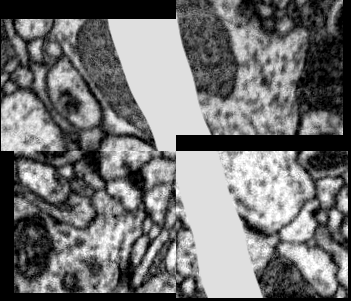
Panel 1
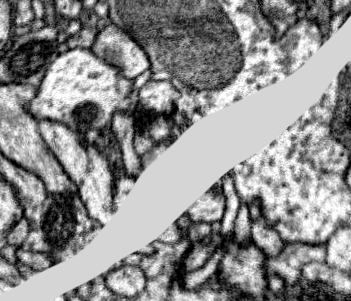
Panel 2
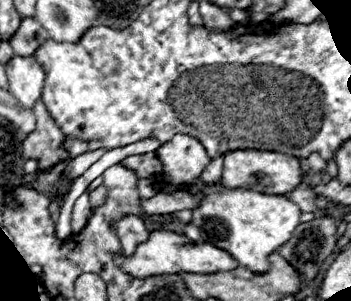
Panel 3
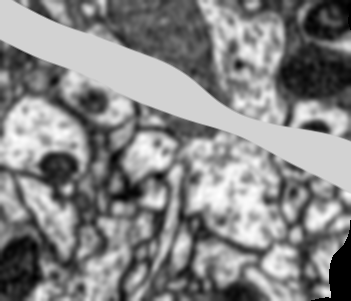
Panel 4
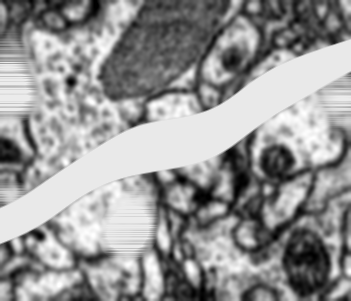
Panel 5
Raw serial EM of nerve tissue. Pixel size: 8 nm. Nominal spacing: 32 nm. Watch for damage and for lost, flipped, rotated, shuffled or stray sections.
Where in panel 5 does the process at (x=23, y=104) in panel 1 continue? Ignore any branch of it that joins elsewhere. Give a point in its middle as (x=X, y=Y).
(x=293, y=135)

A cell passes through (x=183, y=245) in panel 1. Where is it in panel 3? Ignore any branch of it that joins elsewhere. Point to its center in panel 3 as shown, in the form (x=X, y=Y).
(x=43, y=142)

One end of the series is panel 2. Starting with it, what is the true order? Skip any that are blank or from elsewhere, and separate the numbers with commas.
2, 3, 4, 5, 1

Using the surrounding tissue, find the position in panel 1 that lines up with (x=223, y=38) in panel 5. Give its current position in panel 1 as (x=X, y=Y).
(x=80, y=84)

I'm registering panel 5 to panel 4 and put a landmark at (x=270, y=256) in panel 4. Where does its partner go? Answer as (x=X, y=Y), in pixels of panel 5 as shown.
(x=60, y=248)

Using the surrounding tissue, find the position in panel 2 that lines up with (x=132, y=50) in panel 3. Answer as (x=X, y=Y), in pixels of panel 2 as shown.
(x=311, y=134)

